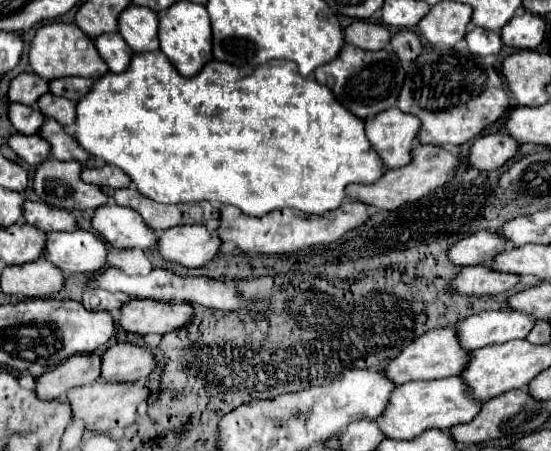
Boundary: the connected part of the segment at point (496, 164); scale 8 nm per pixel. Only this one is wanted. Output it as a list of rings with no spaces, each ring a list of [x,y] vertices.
[[[503,133],[483,135],[473,141],[467,155],[467,163],[471,169],[477,171],[493,171],[507,163],[511,157],[515,157],[517,147],[519,145],[515,145],[515,141],[511,141]]]

